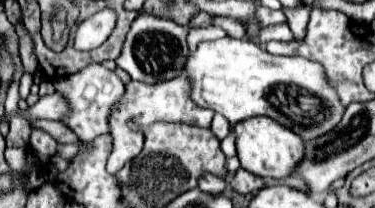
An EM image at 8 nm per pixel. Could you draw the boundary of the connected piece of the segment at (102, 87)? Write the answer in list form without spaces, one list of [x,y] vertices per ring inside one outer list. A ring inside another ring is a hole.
[[[93,62],[87,68],[71,74],[67,78],[53,80],[53,86],[55,86],[55,92],[63,94],[63,98],[67,100],[67,106],[71,106],[71,114],[67,114],[67,118],[63,118],[61,122],[67,128],[71,128],[79,140],[91,142],[95,136],[109,132],[109,114],[111,114],[113,106],[117,106],[117,102],[121,102],[123,88],[125,88],[125,84],[119,80],[119,76],[115,72]]]

